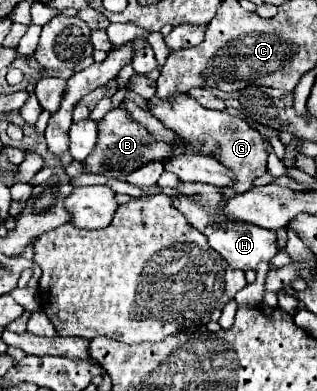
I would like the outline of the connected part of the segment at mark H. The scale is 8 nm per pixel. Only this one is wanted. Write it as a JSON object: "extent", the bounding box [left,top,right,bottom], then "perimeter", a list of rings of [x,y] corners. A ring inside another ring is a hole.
{"extent":[172,181,278,269],"perimeter":[[[180,181],[176,191],[180,193],[178,197],[172,199],[172,205],[188,219],[188,223],[192,227],[196,227],[202,235],[206,235],[210,247],[214,251],[218,251],[230,267],[234,269],[256,269],[256,265],[260,261],[270,261],[276,253],[278,253],[278,245],[276,245],[276,233],[270,229],[262,229],[258,225],[252,223],[236,223],[230,219],[222,217],[222,201],[226,201],[224,193],[220,187],[214,185],[206,185],[206,183],[184,183]]]}

